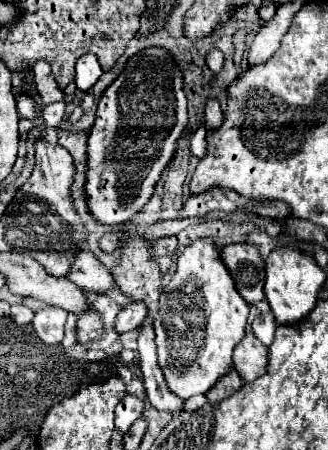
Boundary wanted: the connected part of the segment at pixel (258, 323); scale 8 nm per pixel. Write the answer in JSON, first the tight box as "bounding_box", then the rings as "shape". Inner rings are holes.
{"bounding_box":[253,313,277,347],"shape":[[[273,313],[259,315],[259,317],[253,321],[253,333],[255,333],[255,337],[257,337],[263,345],[267,345],[267,347],[273,343],[275,329],[277,329],[277,321],[273,319]]]}

